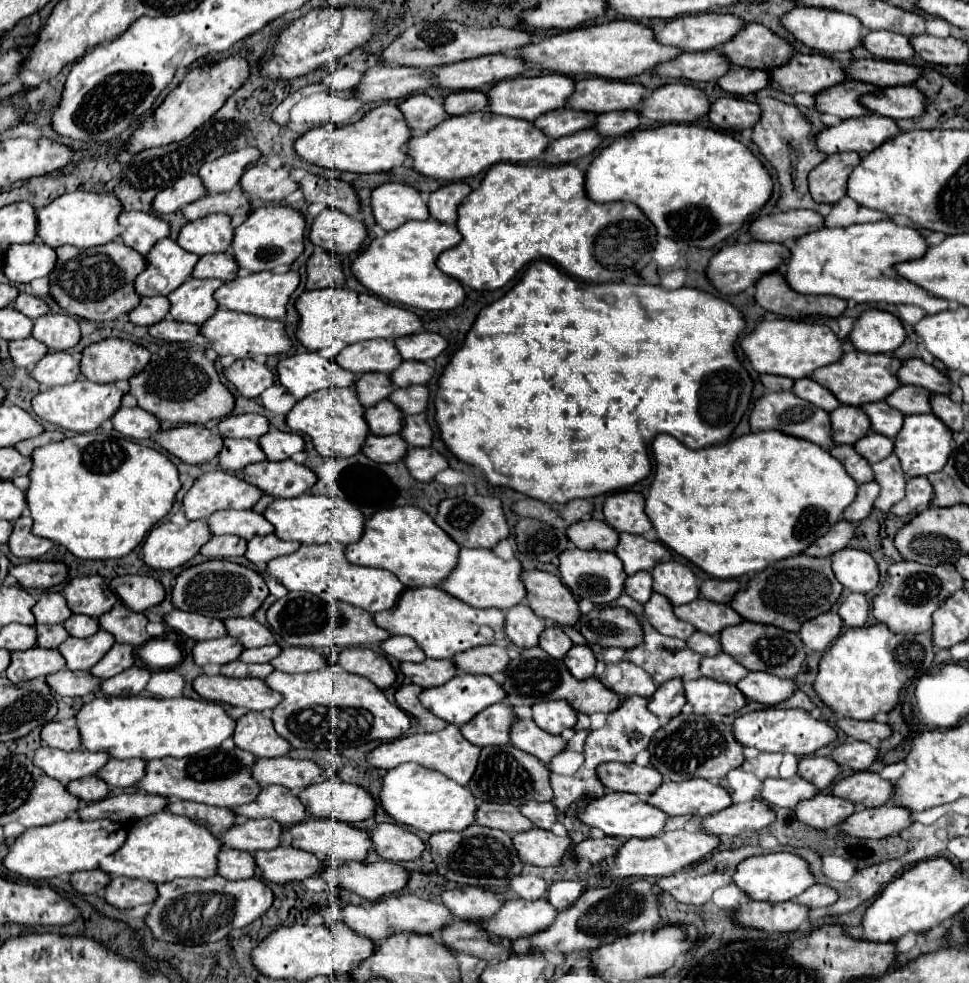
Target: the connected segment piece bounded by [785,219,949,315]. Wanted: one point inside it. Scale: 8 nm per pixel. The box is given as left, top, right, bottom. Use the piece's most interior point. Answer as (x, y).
(858, 262)

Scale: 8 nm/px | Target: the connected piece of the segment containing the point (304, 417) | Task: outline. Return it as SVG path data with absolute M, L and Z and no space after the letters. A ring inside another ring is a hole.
M323 389L297 401L287 413L287 425L295 433L305 433L313 439L315 449L325 457L353 457L363 449L363 441L369 435L365 421L365 407L357 401L355 389Z

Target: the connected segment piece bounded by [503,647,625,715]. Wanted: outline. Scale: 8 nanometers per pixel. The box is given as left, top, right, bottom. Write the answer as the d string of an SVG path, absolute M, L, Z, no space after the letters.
M541 647L523 649L515 659L511 659L507 667L507 679L503 683L503 689L507 691L507 699L511 705L535 705L539 699L565 699L569 701L579 713L593 715L597 711L611 713L619 709L619 705L625 701L625 697L619 697L619 693L611 693L597 677L591 677L591 681L575 681L571 677L569 669L563 661L555 661L553 657L547 657Z

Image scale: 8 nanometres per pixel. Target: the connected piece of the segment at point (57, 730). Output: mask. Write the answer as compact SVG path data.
M47 723L41 729L41 739L45 745L55 747L55 749L63 749L63 751L77 751L81 749L79 745L79 729L75 727L67 727L63 723Z

